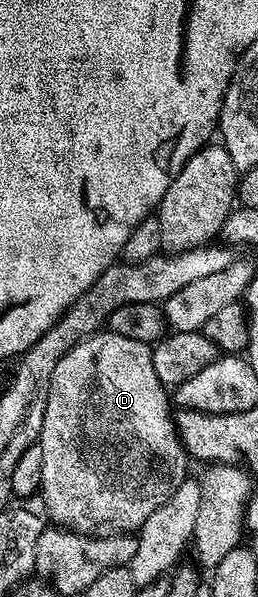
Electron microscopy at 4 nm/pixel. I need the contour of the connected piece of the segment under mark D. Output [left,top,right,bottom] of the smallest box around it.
[40,333,188,535]

